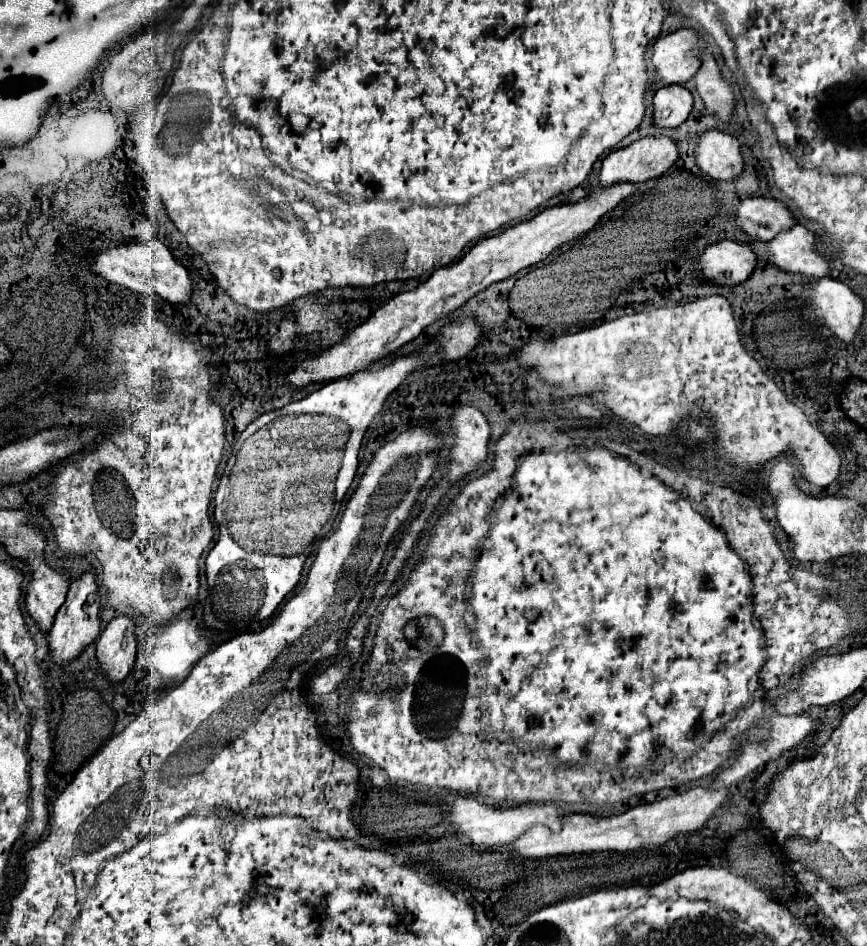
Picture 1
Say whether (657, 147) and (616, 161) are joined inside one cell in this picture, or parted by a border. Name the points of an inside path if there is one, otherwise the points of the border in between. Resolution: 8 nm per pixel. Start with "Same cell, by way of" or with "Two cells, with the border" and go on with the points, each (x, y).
Same cell, by way of (634, 161), (626, 167)

